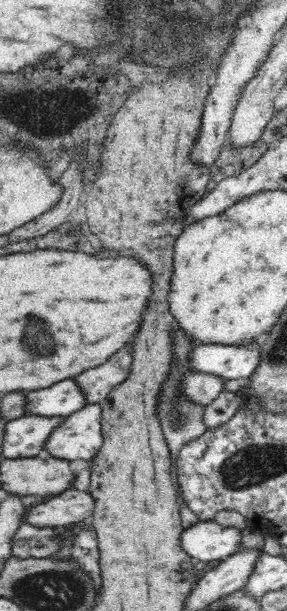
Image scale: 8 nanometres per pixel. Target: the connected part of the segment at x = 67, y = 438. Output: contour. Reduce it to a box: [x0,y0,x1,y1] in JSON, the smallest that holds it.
[42,403,102,461]

